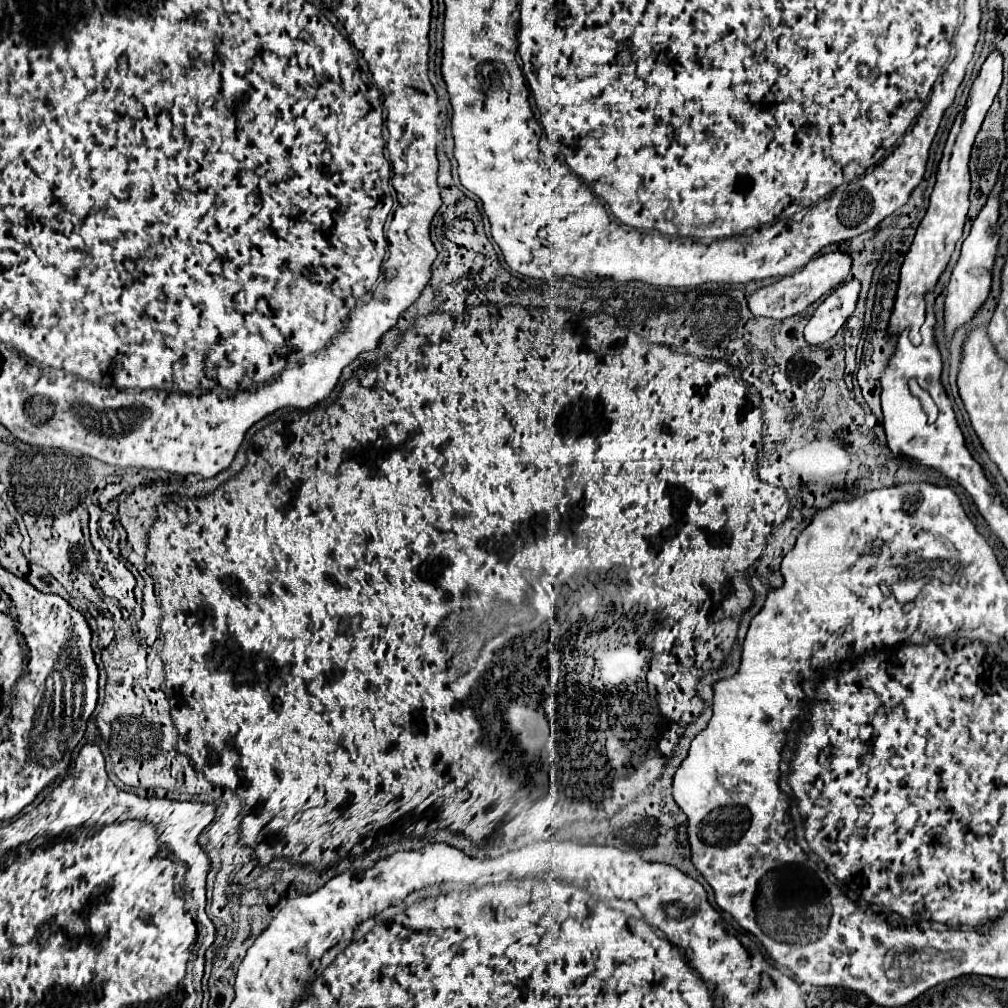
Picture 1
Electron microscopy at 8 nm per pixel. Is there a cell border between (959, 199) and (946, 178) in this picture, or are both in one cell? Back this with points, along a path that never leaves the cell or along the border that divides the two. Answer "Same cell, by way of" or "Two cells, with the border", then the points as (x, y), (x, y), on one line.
Same cell, by way of (961, 185)

